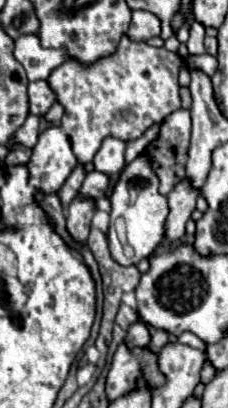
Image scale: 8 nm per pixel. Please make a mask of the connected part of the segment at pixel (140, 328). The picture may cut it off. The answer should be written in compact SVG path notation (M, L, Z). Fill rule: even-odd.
M137 320L135 324L129 326L127 336L125 336L123 342L125 342L129 348L149 348L149 340L151 340L151 336L149 336L147 326L145 326L141 320Z

